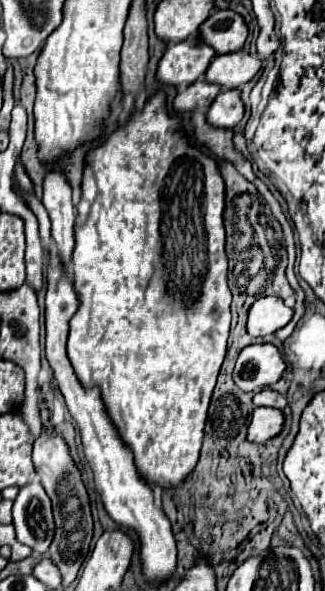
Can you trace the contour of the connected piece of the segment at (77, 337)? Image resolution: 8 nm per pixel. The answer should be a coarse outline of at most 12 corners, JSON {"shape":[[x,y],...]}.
{"shape":[[164,93],[86,157],[68,357],[146,483],[198,463],[224,181]]}

